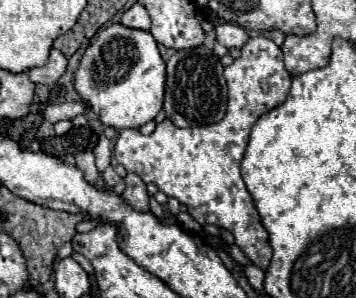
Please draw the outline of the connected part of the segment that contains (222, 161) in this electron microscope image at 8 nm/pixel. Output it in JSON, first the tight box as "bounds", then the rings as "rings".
{"bounds":[114,35,292,271],"rings":[[[258,35],[244,43],[240,59],[224,69],[224,77],[228,83],[228,109],[222,121],[180,129],[170,119],[164,119],[152,135],[142,135],[138,129],[122,129],[116,137],[114,157],[128,173],[136,173],[144,183],[154,183],[162,193],[186,205],[200,225],[210,223],[226,227],[252,263],[266,271],[272,247],[254,201],[242,181],[240,161],[252,125],[260,115],[286,101],[292,75],[284,67],[282,49],[272,39]]]}

